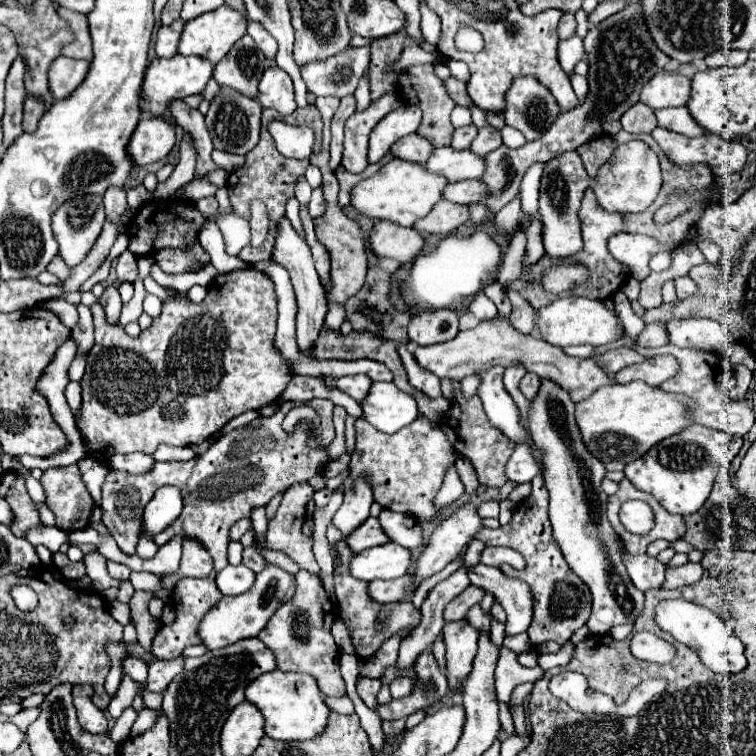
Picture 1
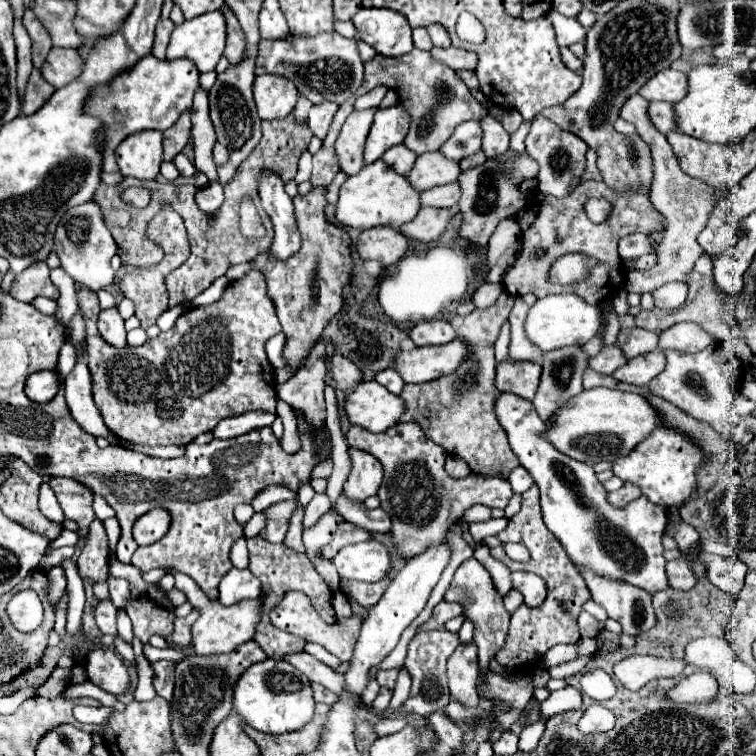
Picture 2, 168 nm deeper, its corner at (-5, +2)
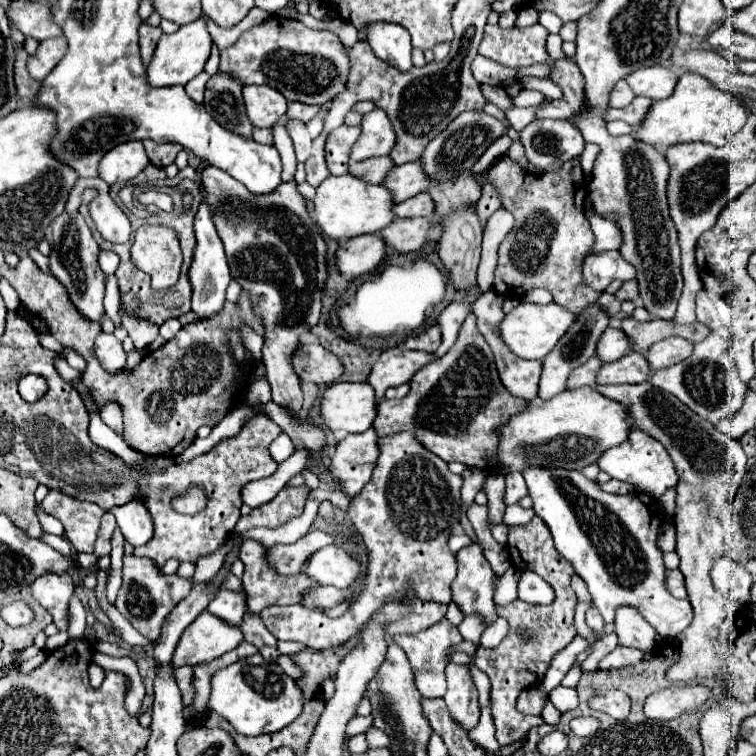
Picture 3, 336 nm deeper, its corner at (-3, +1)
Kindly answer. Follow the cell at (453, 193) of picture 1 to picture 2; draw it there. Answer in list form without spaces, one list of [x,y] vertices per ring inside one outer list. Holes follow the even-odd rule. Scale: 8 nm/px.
[[[450,182],[450,184],[436,186],[436,188],[420,192],[422,208],[426,208],[426,206],[432,206],[432,208],[454,208],[458,204],[458,198],[460,198],[460,186],[456,182]]]

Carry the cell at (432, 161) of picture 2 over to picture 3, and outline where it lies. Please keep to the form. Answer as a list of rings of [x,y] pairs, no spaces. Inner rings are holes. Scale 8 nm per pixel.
[[[420,161],[396,165],[388,173],[388,179],[384,179],[384,187],[388,187],[392,191],[392,199],[396,203],[400,203],[412,195],[418,195],[422,191],[428,191],[428,187],[432,183],[434,183],[434,179],[430,179],[430,175],[424,171]]]

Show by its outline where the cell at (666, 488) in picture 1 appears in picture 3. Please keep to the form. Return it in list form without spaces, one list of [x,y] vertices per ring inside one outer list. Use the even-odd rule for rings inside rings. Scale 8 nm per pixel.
[[[634,429],[628,435],[628,441],[608,449],[602,455],[602,459],[598,459],[598,467],[614,479],[632,483],[640,493],[644,493],[652,499],[660,499],[666,493],[666,489],[672,489],[678,483],[676,467],[674,467],[670,455],[668,455],[668,451],[664,449],[664,445],[660,441],[656,441],[654,437],[638,431],[638,429]]]

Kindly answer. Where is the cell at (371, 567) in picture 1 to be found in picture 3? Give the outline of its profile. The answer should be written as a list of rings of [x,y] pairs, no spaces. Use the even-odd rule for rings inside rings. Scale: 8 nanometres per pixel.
[[[324,547],[308,559],[304,573],[316,579],[320,585],[350,587],[360,575],[360,561],[342,547]]]

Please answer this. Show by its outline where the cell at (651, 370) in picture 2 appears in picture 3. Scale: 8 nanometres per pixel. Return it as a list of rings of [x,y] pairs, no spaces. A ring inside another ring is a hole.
[[[632,351],[630,355],[624,355],[624,359],[608,363],[600,369],[600,375],[596,377],[602,385],[616,385],[616,383],[644,383],[648,381],[650,365],[642,353]]]

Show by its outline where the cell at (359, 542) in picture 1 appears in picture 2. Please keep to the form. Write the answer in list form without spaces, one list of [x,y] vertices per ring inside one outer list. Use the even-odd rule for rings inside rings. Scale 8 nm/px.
[[[340,522],[336,528],[336,534],[334,534],[334,540],[330,544],[326,544],[318,554],[322,558],[334,558],[334,554],[340,548],[344,548],[348,544],[356,544],[356,542],[366,542],[366,540],[370,540],[370,534],[366,530],[362,530],[350,522]]]

